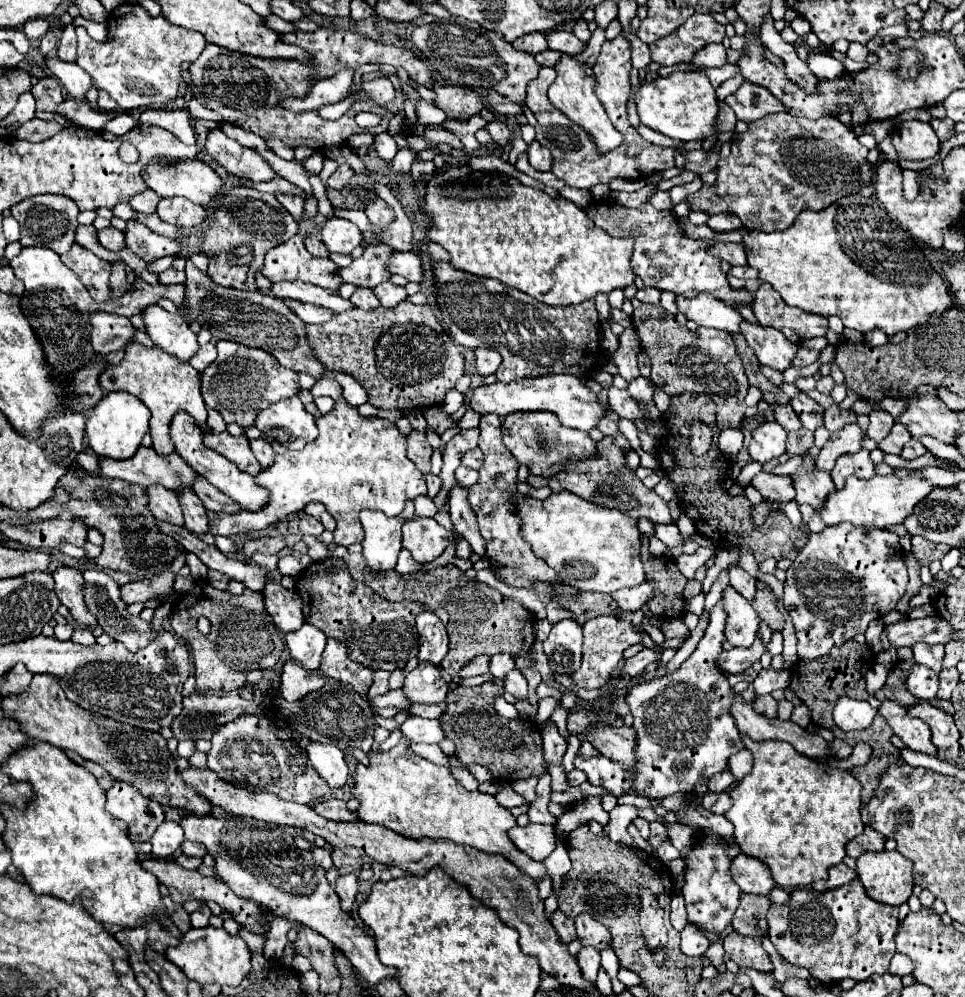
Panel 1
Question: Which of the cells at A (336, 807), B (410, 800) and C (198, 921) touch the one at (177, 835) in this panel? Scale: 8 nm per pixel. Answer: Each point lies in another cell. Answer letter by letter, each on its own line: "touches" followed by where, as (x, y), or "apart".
A: apart
B: apart
C: apart

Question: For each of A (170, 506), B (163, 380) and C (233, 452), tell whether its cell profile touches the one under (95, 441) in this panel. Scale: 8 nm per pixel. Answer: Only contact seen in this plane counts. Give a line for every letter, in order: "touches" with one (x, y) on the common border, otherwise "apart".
A: apart
B: touches (140, 402)
C: apart

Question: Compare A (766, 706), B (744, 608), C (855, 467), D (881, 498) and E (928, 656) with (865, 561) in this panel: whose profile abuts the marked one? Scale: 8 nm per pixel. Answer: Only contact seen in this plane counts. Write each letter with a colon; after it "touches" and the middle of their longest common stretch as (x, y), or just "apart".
A: apart
B: apart
C: apart
D: touches (857, 526)
E: apart

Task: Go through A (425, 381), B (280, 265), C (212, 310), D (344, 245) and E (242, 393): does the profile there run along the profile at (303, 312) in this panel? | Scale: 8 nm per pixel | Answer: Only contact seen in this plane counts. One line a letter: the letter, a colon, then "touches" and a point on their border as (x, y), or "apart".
A: touches (323, 322)
B: apart
C: touches (293, 313)
D: apart
E: apart

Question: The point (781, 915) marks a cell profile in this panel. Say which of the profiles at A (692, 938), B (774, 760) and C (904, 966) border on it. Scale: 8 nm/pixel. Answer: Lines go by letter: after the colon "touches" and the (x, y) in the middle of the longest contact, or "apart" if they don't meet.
A: apart
B: touches (801, 887)
C: touches (890, 961)

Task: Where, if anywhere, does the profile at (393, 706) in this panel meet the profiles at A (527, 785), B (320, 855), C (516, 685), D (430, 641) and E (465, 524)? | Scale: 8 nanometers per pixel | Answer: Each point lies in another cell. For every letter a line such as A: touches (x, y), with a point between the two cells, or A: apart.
A: apart
B: apart
C: apart
D: apart
E: apart

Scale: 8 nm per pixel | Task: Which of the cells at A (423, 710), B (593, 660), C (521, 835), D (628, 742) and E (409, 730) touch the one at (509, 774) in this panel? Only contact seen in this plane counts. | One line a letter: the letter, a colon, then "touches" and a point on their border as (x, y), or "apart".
A: touches (442, 711)
B: apart
C: apart
D: apart
E: touches (441, 728)

